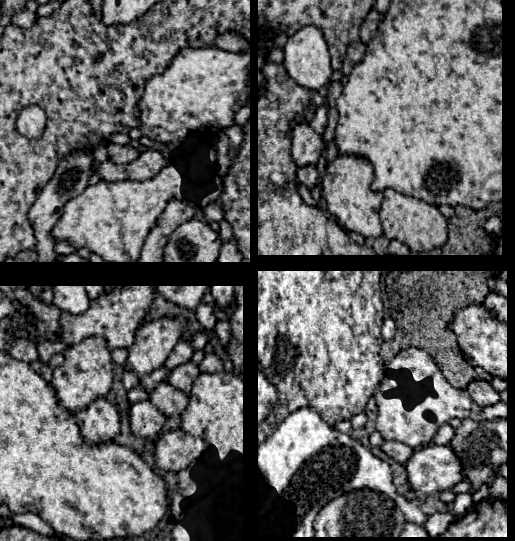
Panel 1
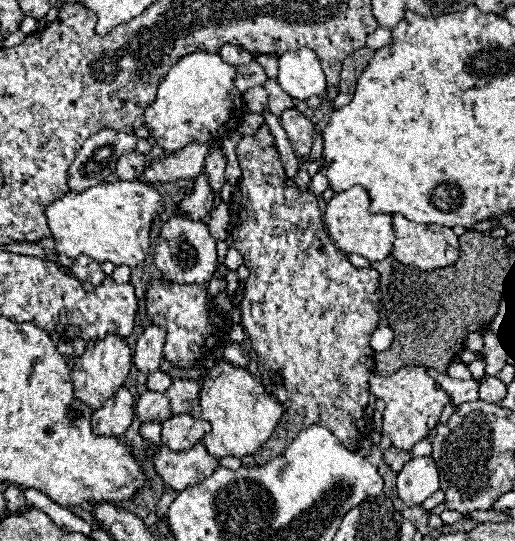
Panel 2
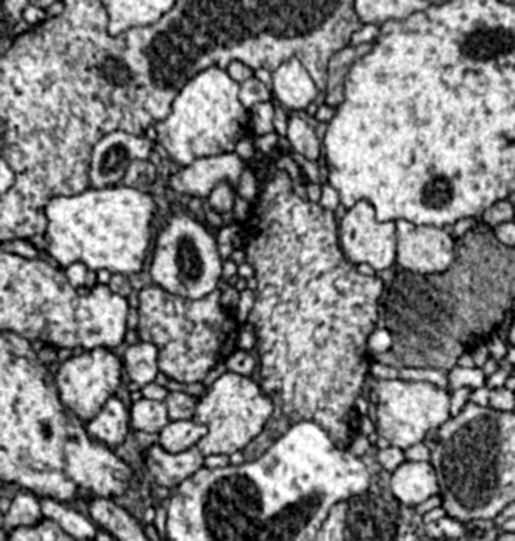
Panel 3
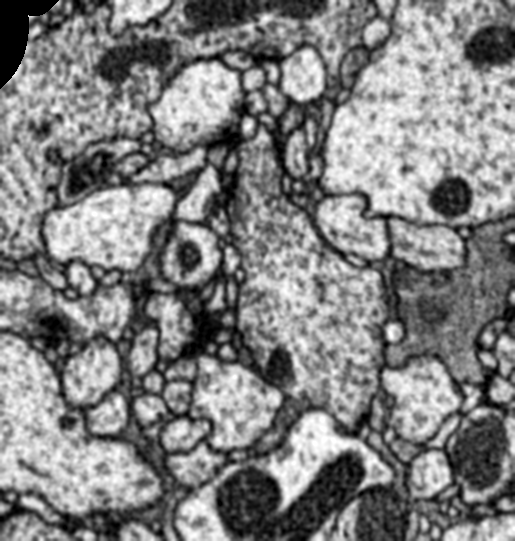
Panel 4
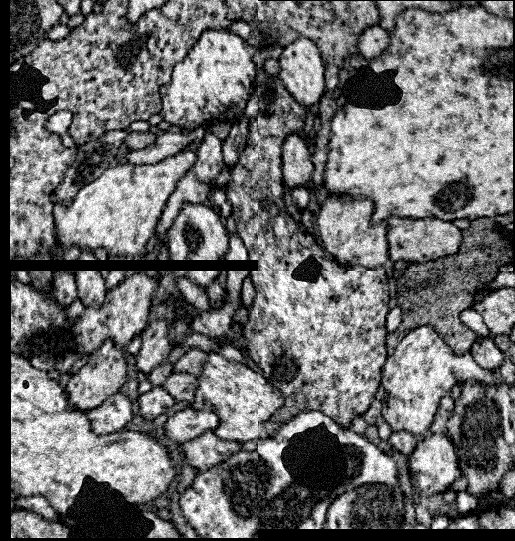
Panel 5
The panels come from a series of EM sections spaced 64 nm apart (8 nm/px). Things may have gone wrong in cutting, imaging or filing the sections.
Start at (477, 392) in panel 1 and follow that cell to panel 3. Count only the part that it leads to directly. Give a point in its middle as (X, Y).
(502, 399)

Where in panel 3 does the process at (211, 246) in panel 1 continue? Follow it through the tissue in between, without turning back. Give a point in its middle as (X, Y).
(186, 265)

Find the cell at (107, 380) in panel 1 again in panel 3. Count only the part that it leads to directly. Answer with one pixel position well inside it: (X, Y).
(84, 383)

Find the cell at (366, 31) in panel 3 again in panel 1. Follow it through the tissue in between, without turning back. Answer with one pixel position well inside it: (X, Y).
(368, 28)

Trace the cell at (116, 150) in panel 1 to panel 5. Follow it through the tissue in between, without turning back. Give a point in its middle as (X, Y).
(137, 141)

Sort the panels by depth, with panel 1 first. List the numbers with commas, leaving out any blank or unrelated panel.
1, 5, 4, 2, 3

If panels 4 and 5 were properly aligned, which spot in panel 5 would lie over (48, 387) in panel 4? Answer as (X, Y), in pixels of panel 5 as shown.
(51, 402)

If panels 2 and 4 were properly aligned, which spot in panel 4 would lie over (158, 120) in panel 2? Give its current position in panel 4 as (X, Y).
(164, 123)

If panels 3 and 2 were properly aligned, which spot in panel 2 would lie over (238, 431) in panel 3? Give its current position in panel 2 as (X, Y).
(244, 433)

